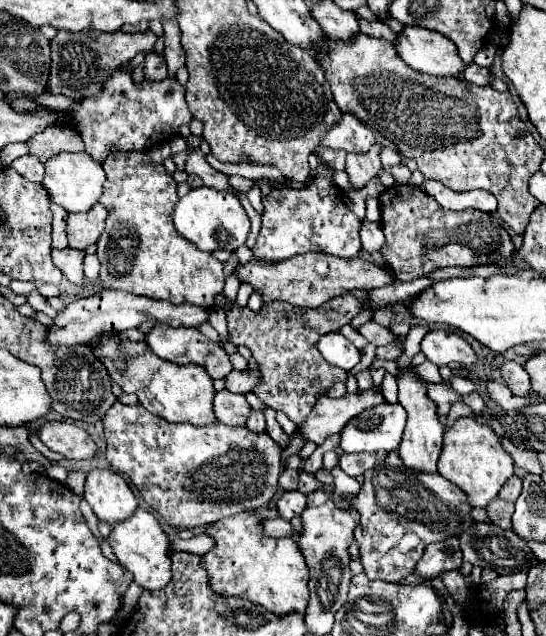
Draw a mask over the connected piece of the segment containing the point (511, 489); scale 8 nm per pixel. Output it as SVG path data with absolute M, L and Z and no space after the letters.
M510 477L506 483L504 483L504 487L502 487L502 491L500 491L500 499L504 499L504 501L516 501L518 499L518 495L520 495L520 491L522 491L522 479L520 477Z

